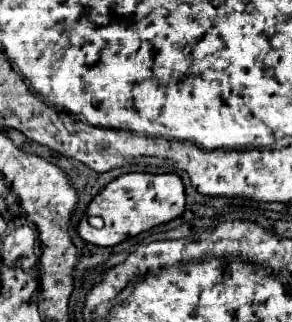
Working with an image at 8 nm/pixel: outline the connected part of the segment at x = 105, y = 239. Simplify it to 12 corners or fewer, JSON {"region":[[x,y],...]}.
{"region":[[128,173],[104,187],[78,235],[112,247],[184,213],[178,175]]}

